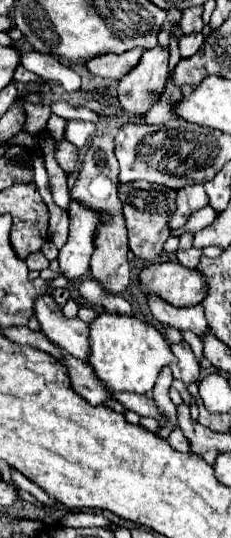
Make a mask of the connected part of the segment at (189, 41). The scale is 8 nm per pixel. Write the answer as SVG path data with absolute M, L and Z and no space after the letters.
M192 33L192 35L182 35L180 41L178 41L178 47L180 47L180 55L182 57L192 57L204 43L204 35L200 33Z

